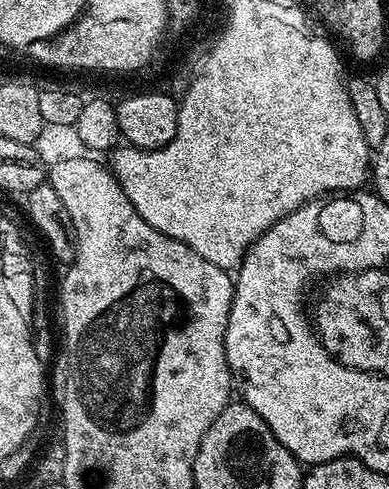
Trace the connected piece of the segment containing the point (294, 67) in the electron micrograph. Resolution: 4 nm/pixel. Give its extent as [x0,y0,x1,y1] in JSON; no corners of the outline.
[109,16,373,272]

